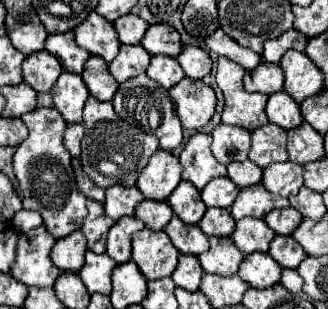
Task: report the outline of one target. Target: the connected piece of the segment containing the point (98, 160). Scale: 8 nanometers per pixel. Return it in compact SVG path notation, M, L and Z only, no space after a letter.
M89 97L83 109L83 125L85 125L85 137L81 141L81 163L83 171L103 189L111 185L129 185L133 187L137 183L139 173L147 165L149 157L159 149L157 137L143 133L139 127L129 125L127 121L121 121L117 113L113 111L111 101L97 101L95 97Z

